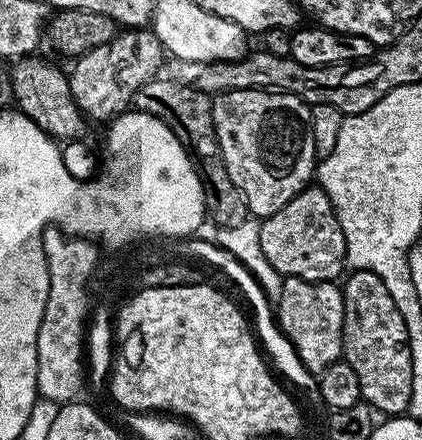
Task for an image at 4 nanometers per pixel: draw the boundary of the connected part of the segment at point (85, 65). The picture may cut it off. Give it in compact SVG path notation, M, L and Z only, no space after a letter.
M129 28L119 32L112 41L101 44L98 48L88 50L73 63L73 70L68 73L69 88L72 92L73 102L84 117L90 121L112 121L128 109L132 103L134 94L143 86L158 77L165 63L165 49L157 36L149 28Z

